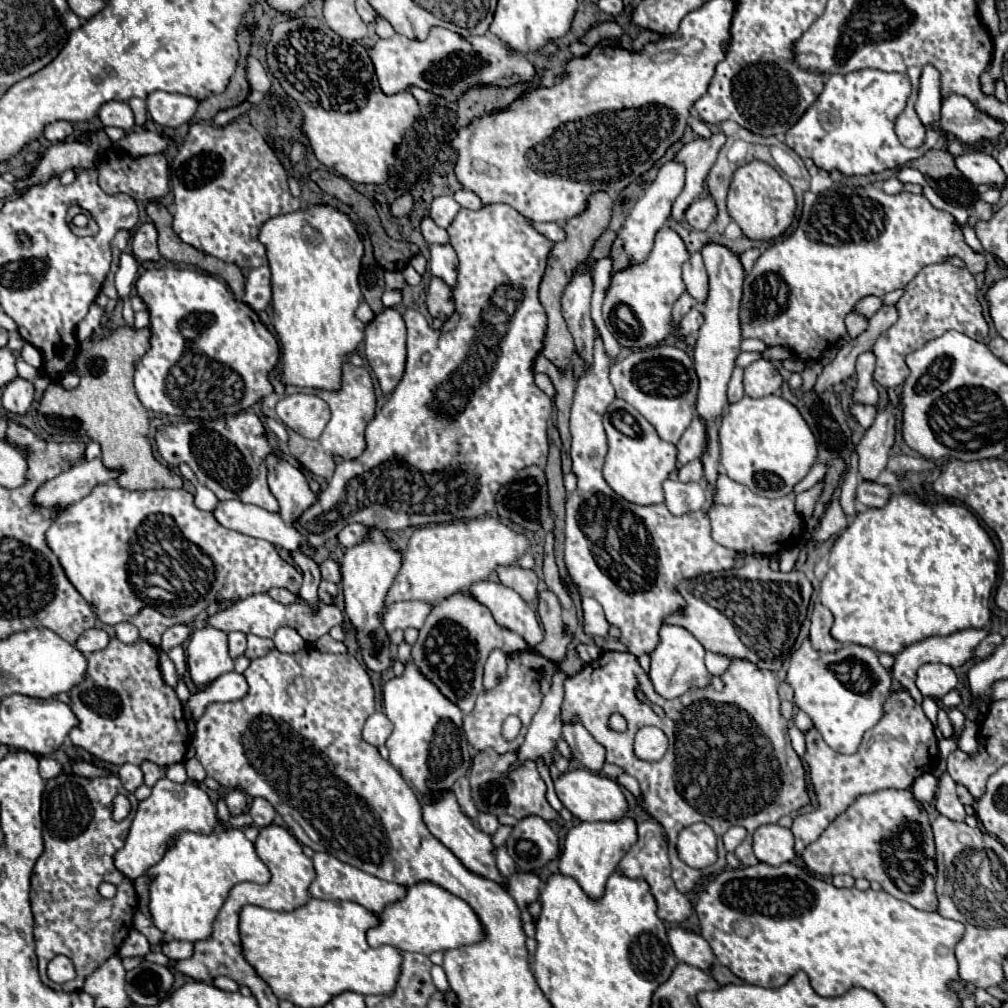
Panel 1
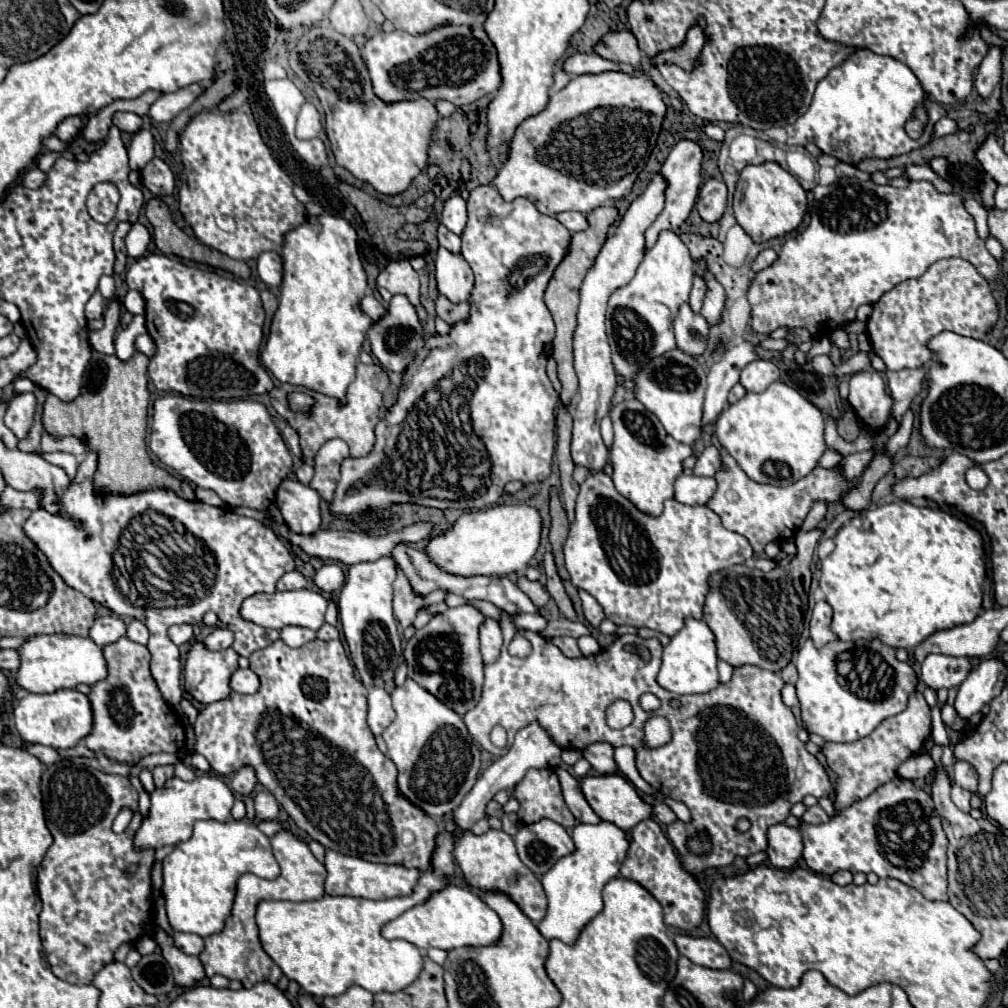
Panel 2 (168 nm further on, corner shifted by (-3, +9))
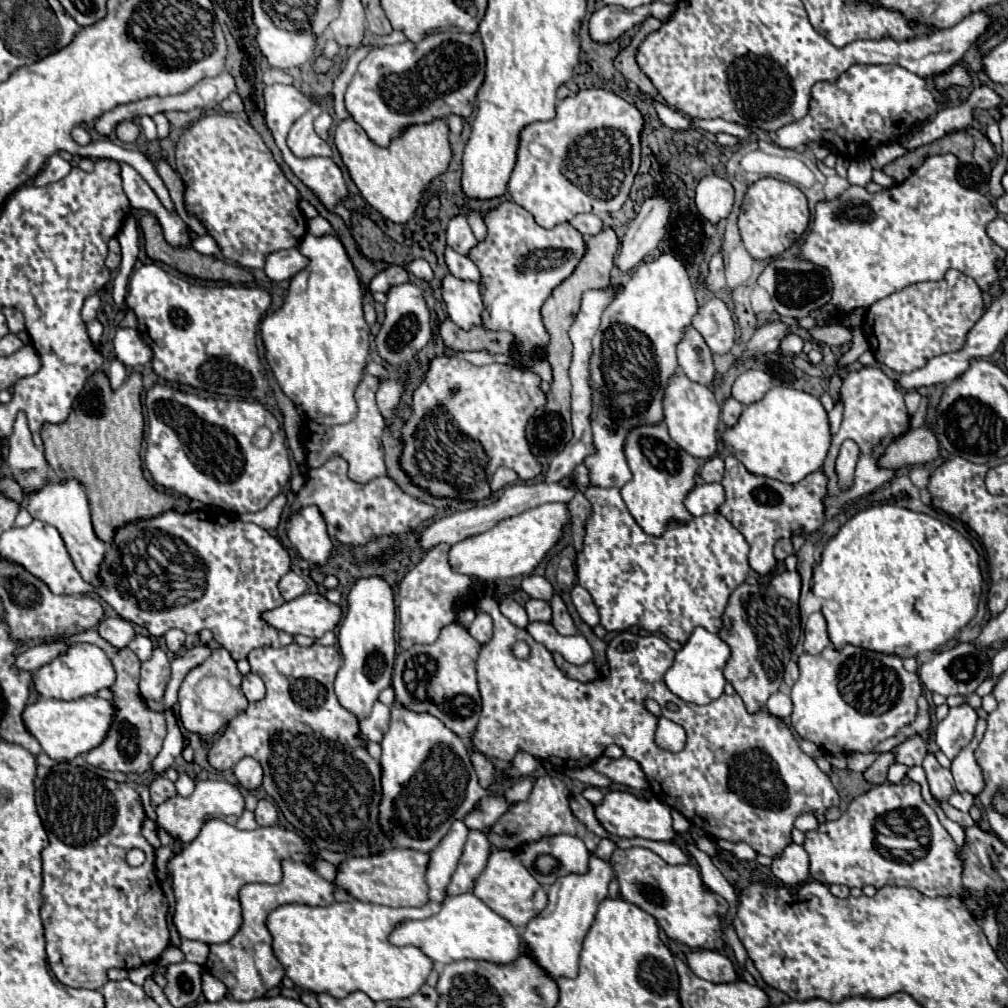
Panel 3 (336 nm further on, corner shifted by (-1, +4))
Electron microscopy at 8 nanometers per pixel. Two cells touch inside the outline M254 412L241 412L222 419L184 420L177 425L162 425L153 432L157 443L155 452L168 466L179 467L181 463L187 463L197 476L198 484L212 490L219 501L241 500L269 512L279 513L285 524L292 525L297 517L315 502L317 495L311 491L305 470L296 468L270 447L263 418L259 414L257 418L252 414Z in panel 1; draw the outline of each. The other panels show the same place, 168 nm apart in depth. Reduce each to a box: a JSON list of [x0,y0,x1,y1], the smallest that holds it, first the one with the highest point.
[[153,412,278,513],[266,452,317,525]]

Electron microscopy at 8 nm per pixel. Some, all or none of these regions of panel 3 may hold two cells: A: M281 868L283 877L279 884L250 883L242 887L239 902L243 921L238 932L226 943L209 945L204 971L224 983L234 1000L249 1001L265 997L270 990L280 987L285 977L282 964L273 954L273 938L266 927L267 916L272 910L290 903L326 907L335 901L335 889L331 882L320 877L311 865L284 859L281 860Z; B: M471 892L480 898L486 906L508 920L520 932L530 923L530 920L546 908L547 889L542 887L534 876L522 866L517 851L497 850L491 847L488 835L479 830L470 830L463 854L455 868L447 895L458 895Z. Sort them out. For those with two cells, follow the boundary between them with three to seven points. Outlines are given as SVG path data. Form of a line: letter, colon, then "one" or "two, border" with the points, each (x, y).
A: one
B: two, border (491, 847), (485, 865), (473, 881), (471, 891)

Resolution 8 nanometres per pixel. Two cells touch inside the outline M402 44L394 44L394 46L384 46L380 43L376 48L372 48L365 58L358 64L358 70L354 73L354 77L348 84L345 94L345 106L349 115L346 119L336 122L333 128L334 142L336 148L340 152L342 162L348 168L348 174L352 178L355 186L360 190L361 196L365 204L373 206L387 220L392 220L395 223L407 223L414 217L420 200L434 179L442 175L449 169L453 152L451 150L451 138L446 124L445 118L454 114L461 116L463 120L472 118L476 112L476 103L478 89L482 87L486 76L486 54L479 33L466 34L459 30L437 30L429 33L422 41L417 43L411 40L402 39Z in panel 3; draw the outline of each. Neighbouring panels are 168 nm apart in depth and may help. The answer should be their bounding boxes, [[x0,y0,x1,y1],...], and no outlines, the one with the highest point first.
[[345,30,486,146],[333,115,453,223]]

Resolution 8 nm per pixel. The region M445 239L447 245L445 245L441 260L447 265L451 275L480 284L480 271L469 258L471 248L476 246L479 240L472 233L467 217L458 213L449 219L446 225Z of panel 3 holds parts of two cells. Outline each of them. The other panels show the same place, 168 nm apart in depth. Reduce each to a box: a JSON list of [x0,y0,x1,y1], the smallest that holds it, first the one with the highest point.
[[445,213,479,257],[441,245,480,284]]

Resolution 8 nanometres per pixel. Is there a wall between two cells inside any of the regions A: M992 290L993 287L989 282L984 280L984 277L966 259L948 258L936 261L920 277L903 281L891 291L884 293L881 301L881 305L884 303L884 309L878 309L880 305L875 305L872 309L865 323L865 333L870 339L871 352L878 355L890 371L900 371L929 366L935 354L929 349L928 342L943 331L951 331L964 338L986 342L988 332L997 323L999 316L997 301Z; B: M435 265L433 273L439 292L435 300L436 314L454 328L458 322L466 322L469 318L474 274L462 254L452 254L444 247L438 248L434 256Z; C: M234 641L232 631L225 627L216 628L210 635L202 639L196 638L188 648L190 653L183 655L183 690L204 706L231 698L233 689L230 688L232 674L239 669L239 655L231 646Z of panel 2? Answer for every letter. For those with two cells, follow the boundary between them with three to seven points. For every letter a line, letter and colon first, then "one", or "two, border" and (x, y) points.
A: one
B: two, border (439, 294), (441, 293), (454, 303), (468, 303)
C: two, border (201, 639), (200, 641), (210, 650), (221, 650), (230, 646)

